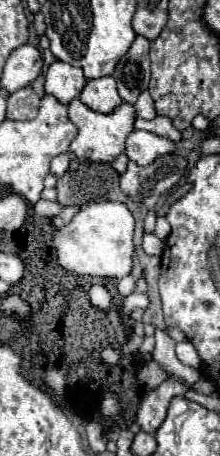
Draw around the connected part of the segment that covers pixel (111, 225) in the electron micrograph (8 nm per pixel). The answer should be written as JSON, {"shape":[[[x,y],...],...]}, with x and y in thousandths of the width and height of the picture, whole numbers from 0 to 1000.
{"shape":[[[427,443],[382,452],[282,504],[245,509],[245,544],[264,579],[373,605],[564,610],[600,592],[609,570],[609,474],[555,443]]]}

